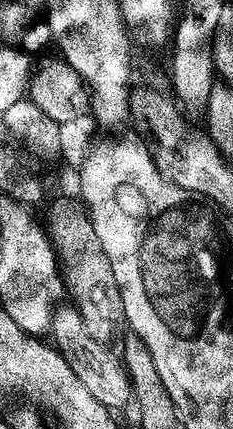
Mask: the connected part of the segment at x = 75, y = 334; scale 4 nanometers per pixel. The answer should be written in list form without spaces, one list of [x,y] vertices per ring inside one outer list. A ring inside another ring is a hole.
[[[57,305],[52,311],[48,332],[53,347],[62,354],[66,364],[77,375],[82,386],[86,387],[86,390],[89,390],[90,394],[94,395],[94,398],[97,398],[102,405],[107,406],[110,410],[116,410],[126,402],[129,403],[131,401],[131,384],[124,369],[123,359],[116,356],[116,359],[109,360],[107,350],[88,334],[88,326],[81,318],[80,312],[73,305],[62,305]]]

